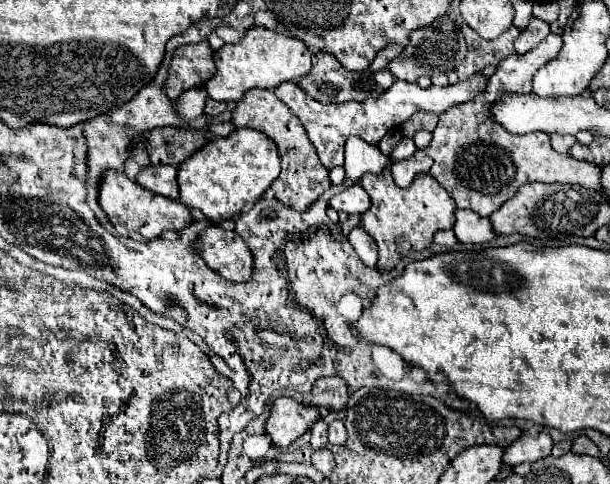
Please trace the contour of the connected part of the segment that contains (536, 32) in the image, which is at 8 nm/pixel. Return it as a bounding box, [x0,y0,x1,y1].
[514,18,550,54]

